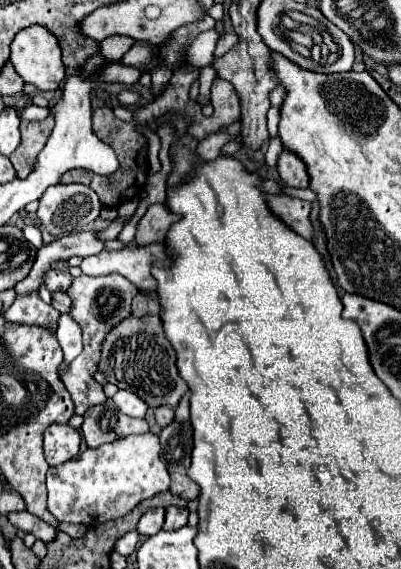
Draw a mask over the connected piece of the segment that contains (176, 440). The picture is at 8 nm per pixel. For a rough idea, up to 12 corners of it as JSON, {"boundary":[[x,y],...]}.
{"boundary":[[172,421],[160,431],[162,459],[176,495],[198,497],[188,477],[192,423]]}

